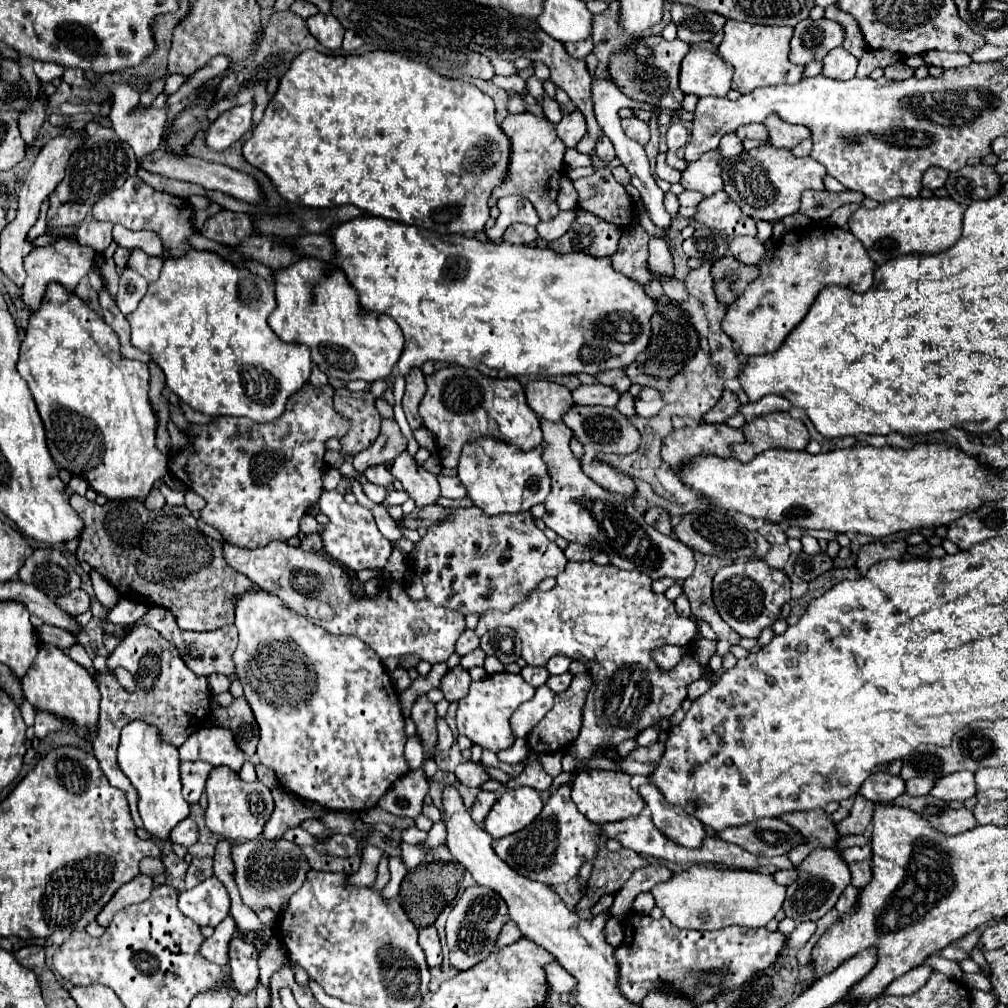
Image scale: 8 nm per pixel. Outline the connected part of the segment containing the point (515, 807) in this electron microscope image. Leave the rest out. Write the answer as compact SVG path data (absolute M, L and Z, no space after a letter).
M528 786L506 790L488 812L484 820L484 830L492 838L514 834L528 826L540 814L542 806L544 804L538 790L532 790Z

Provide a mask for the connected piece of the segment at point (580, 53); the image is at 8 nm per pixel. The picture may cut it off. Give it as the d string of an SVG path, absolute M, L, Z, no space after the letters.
M584 40L584 42L570 42L570 44L564 44L566 52L578 60L584 60L590 52L592 52L592 40Z

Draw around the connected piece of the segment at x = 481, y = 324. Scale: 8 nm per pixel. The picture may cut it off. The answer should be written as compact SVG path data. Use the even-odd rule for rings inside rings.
M358 216L352 218L340 226L336 226L336 230L328 230L328 236L334 244L334 262L330 264L332 270L342 270L348 284L352 284L352 288L358 292L358 302L360 308L364 312L376 312L376 314L388 314L392 316L406 338L404 344L404 352L398 360L398 370L400 374L408 374L410 368L420 368L424 362L428 360L444 360L444 362L452 362L452 364L460 364L464 368L476 368L480 374L490 376L490 378L512 378L516 374L526 374L526 376L536 376L536 378L546 378L546 376L554 376L554 374L576 374L576 372L586 372L586 374L598 374L604 370L614 370L614 368L626 368L630 366L636 356L640 352L646 350L648 342L650 342L650 316L656 312L656 302L652 298L646 296L644 288L630 280L628 276L612 270L610 266L610 258L592 258L588 254L580 254L580 252L572 252L572 254L558 254L550 248L538 248L538 246L514 246L514 244L506 244L506 242L476 242L476 238L466 238L462 234L432 234L428 230L416 228L416 226L408 226L408 224L400 224L396 220L386 220L380 216ZM610 312L630 312L638 324L640 324L640 332L638 336L628 342L616 342L612 338L604 338L594 330L596 320L600 320L602 316L610 314Z

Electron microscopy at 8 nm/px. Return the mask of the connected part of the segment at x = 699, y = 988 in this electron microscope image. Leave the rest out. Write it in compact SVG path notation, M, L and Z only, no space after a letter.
M630 912L624 920L624 942L616 948L616 960L620 966L620 990L632 1002L640 1002L648 990L656 988L658 984L676 986L696 1004L702 1004L726 990L740 986L748 980L756 970L764 970L776 962L780 950L786 946L786 936L780 932L770 932L766 928L746 928L746 926L728 926L716 932L700 932L700 930L682 930L676 928L668 918L654 920L646 914Z

